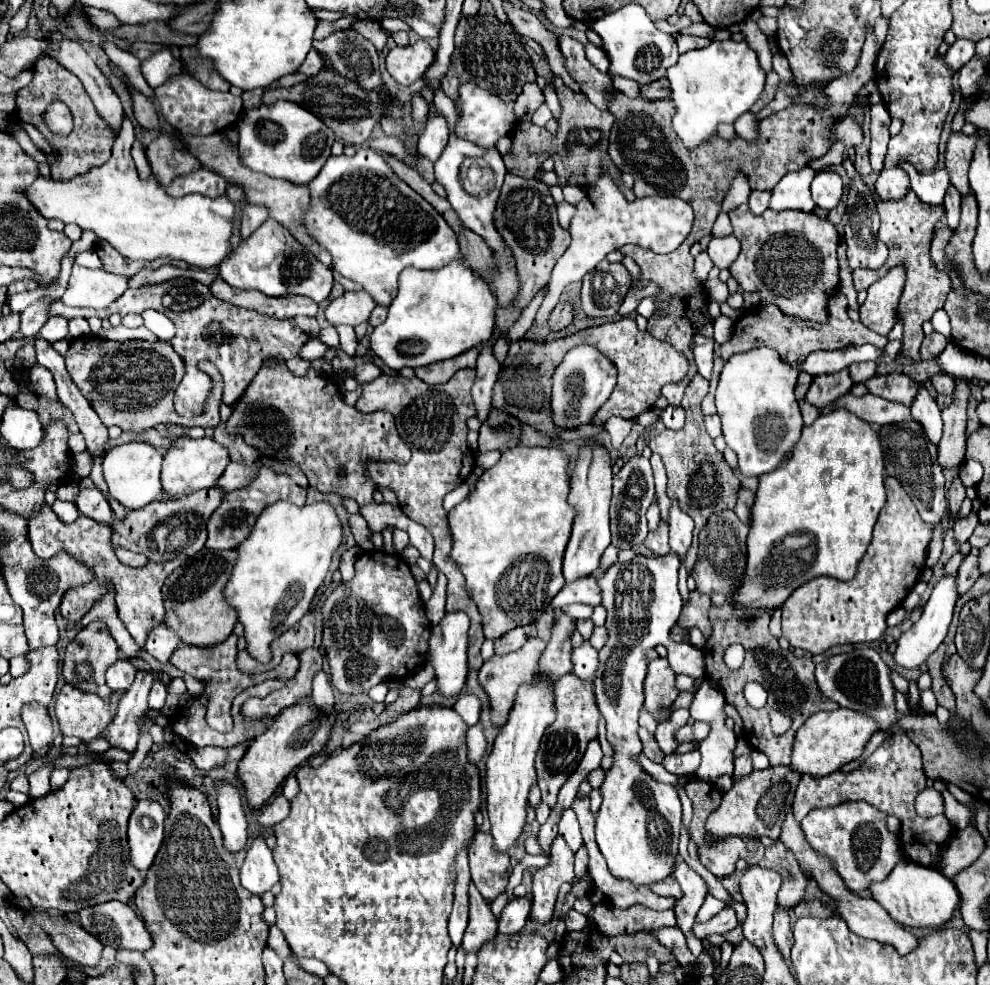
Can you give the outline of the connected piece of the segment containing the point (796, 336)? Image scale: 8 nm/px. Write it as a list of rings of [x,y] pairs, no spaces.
[[[837,292],[829,298],[827,314],[829,314],[827,322],[811,322],[811,320],[801,320],[797,316],[787,316],[787,314],[779,312],[779,308],[773,306],[773,304],[755,306],[749,312],[743,312],[741,318],[735,322],[731,340],[715,348],[715,366],[713,366],[713,374],[711,374],[711,380],[709,380],[709,394],[703,398],[703,412],[705,414],[715,414],[715,398],[713,396],[715,396],[715,388],[717,388],[717,376],[719,376],[723,364],[729,360],[729,356],[733,356],[737,352],[747,352],[751,348],[767,346],[767,348],[777,350],[783,356],[783,360],[787,360],[789,364],[799,364],[813,350],[839,350],[839,348],[847,348],[847,346],[853,346],[853,344],[873,344],[877,348],[883,348],[887,344],[885,336],[867,330],[863,324],[853,322],[849,318],[847,298],[841,292]]]

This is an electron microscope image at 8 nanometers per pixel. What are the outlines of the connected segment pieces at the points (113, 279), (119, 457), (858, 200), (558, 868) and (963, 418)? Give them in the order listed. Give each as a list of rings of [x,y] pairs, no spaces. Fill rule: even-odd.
[[[75,264],[61,302],[65,306],[107,308],[127,290],[127,282],[129,278],[125,276],[109,274],[105,270],[91,270]]]
[[[129,442],[111,448],[103,460],[103,478],[107,482],[109,496],[129,510],[141,508],[153,500],[161,500],[161,464],[163,452],[145,442]]]
[[[845,158],[841,164],[847,170],[849,178],[853,180],[851,188],[849,188],[849,194],[847,194],[847,206],[849,206],[851,214],[849,214],[849,222],[845,226],[845,242],[847,242],[849,266],[851,266],[851,270],[857,270],[857,268],[879,270],[887,260],[887,246],[877,238],[879,214],[877,214],[877,208],[875,208],[875,198],[873,198],[871,190],[861,182],[861,174],[855,170],[853,162],[849,158]]]
[[[557,838],[551,846],[551,864],[537,870],[533,876],[533,908],[531,918],[535,922],[549,922],[553,916],[553,906],[557,902],[557,892],[563,882],[573,884],[573,850],[563,838]]]
[[[957,380],[953,404],[943,410],[943,438],[937,444],[939,466],[957,468],[965,460],[965,428],[967,428],[967,398],[969,386],[965,380]]]

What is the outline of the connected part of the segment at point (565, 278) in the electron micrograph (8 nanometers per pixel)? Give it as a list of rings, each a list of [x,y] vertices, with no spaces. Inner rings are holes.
[[[609,174],[599,176],[593,190],[589,190],[587,198],[577,202],[575,208],[577,212],[569,226],[569,232],[573,238],[571,246],[565,250],[565,254],[559,258],[557,266],[553,268],[553,274],[549,280],[551,292],[539,306],[533,326],[543,326],[551,310],[555,308],[563,288],[575,280],[581,280],[587,272],[595,270],[595,266],[601,260],[605,260],[609,252],[619,250],[625,244],[637,244],[657,254],[669,254],[687,238],[693,224],[693,210],[687,202],[675,196],[659,196],[659,194],[635,198],[633,202],[627,202],[623,192],[619,190],[619,186]]]

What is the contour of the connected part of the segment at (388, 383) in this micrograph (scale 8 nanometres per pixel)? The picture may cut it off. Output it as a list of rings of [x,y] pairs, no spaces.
[[[459,370],[455,376],[443,384],[429,388],[419,378],[403,378],[399,374],[381,374],[379,378],[365,382],[359,402],[355,404],[359,412],[375,412],[387,410],[395,416],[399,426],[399,434],[403,436],[405,444],[411,448],[413,456],[407,464],[397,462],[381,462],[381,460],[367,460],[367,476],[381,486],[391,488],[397,494],[397,506],[407,514],[411,520],[423,524],[433,540],[435,540],[435,556],[433,564],[447,576],[447,612],[465,612],[471,620],[469,626],[469,670],[479,670],[481,660],[481,616],[475,604],[465,590],[465,580],[459,568],[451,562],[451,532],[447,528],[447,512],[443,508],[443,496],[451,492],[455,486],[467,480],[473,472],[475,460],[473,452],[467,446],[467,418],[475,416],[475,406],[471,400],[471,386],[475,382],[475,370]]]

